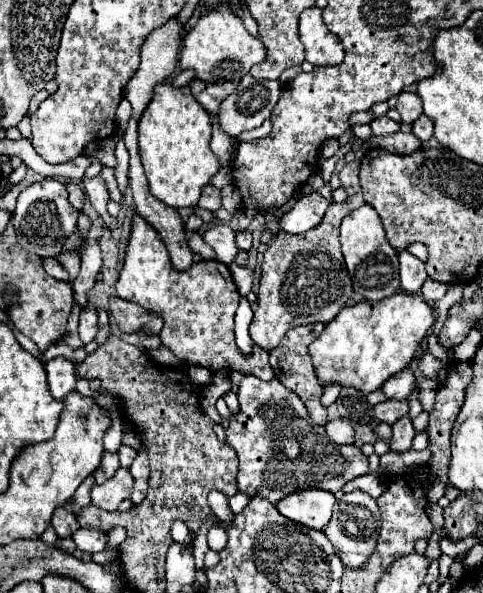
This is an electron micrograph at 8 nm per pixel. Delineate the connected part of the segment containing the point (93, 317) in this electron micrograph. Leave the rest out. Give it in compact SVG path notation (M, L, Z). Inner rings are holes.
M89 304L87 308L83 308L81 316L79 316L79 338L83 344L95 340L99 332L99 324L97 324L97 308L93 304Z

